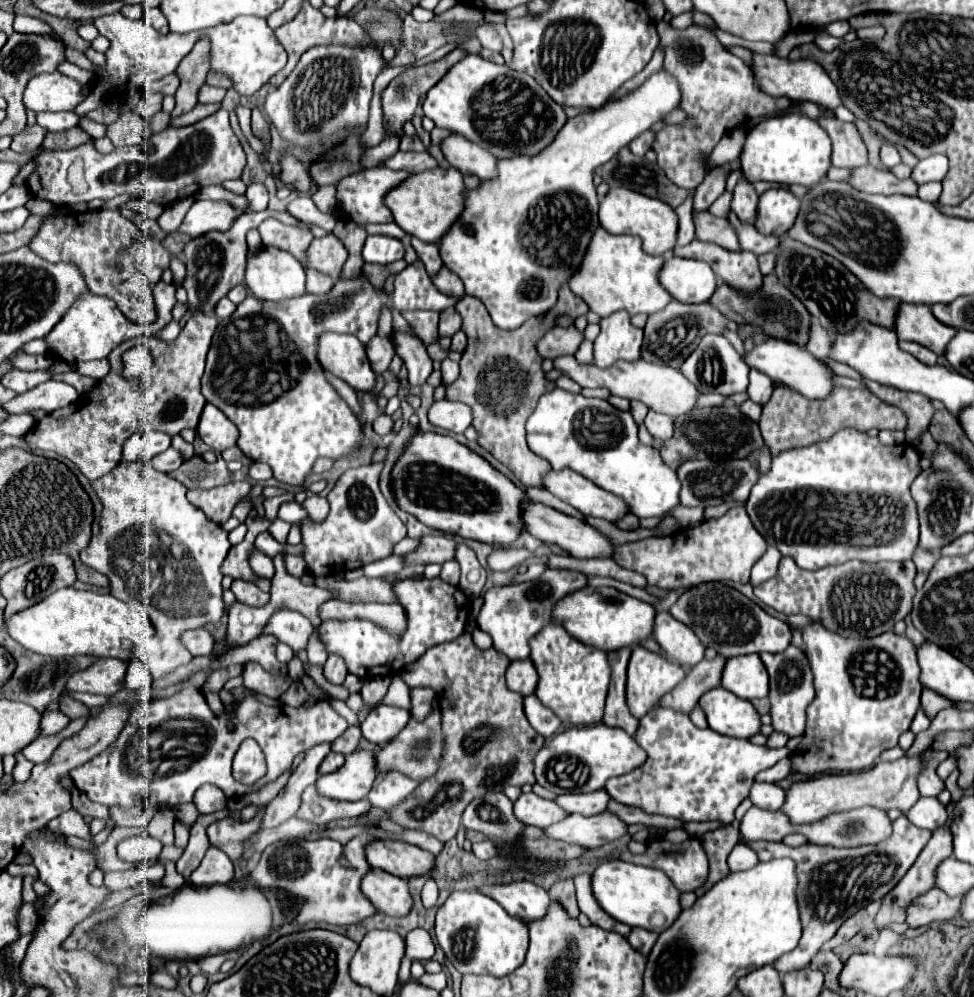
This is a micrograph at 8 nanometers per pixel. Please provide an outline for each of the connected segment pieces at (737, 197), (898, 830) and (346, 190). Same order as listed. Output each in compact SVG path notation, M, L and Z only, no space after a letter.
M745 178L739 180L737 188L733 190L733 202L731 202L731 210L747 224L755 222L755 212L757 212L757 192L753 188L751 182L747 182Z
M901 816L893 822L893 836L873 846L833 848L833 846L803 844L803 846L791 848L791 846L785 846L783 842L767 842L767 840L749 842L747 846L759 854L761 862L789 856L797 864L797 904L801 914L803 936L795 950L791 950L789 954L773 962L773 968L777 968L779 974L807 968L811 958L819 952L819 948L835 936L839 926L849 916L853 916L857 910L865 908L869 902L879 900L881 896L885 896L895 888L895 884L913 866L913 862L929 842L929 838L931 838L929 830L921 830L913 826L905 816Z
M375 166L375 168L367 168L365 172L359 172L359 174L353 174L345 180L341 180L337 184L337 208L341 208L343 216L347 216L351 222L359 224L359 226L365 226L365 224L385 224L385 222L391 222L393 216L391 212L385 208L385 194L395 188L401 180L405 180L409 174L407 172L393 172L385 166Z

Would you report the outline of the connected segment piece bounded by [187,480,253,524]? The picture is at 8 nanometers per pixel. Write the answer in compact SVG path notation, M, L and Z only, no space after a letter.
M243 480L243 482L231 482L225 486L209 488L209 490L201 490L201 488L189 490L187 498L195 508L203 510L209 520L213 520L215 524L225 524L231 518L235 504L241 498L249 496L251 488L253 486L247 480Z

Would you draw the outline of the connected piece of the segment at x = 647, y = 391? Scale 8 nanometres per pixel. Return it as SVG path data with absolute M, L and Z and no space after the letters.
M559 356L555 360L555 368L563 370L581 388L607 388L613 396L627 398L627 400L639 400L649 410L661 412L667 416L683 416L685 412L691 412L695 408L695 400L699 394L697 388L693 388L693 384L689 384L689 380L685 380L685 376L681 376L677 368L659 366L659 364L651 364L645 360L617 362L609 368L597 368L595 364L579 364L575 356Z

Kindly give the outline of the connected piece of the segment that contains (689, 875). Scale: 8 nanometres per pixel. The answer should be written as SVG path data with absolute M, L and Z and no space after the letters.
M697 838L681 844L655 840L653 844L649 844L645 854L627 852L621 858L633 864L651 864L651 868L663 870L681 892L693 892L695 888L703 886L709 876L707 856Z

